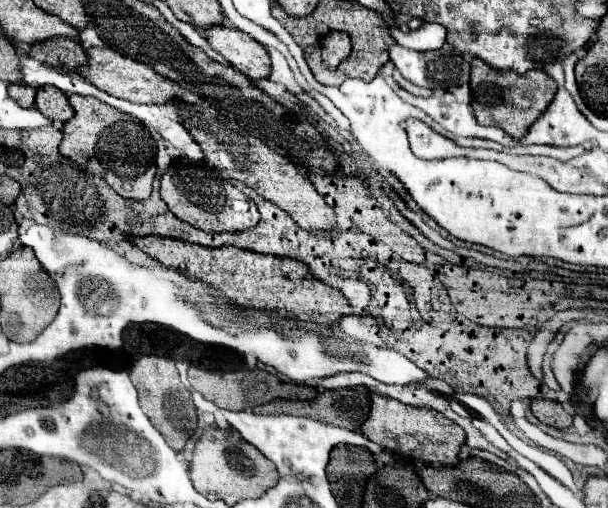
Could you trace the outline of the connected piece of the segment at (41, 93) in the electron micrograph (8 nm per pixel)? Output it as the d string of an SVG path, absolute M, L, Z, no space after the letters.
M54 86L38 88L36 92L36 108L50 120L68 122L74 116L74 108L68 102L68 96L62 94Z

